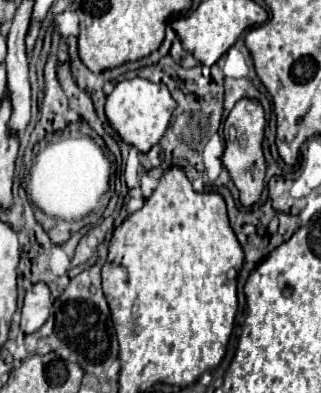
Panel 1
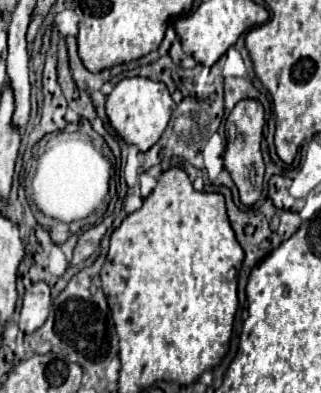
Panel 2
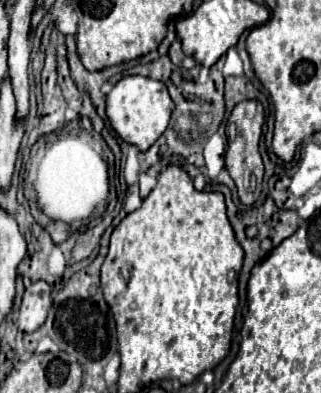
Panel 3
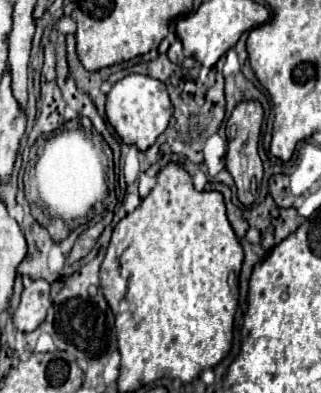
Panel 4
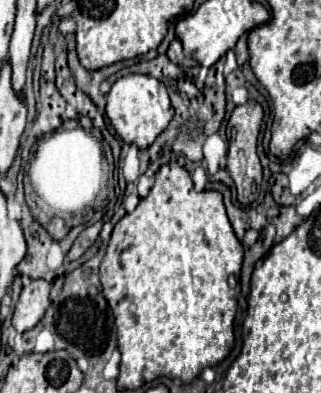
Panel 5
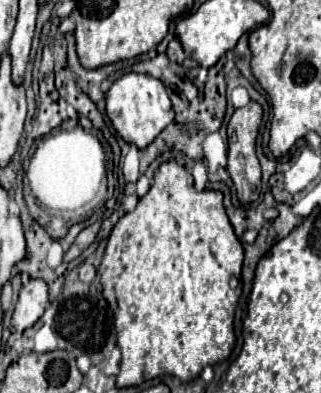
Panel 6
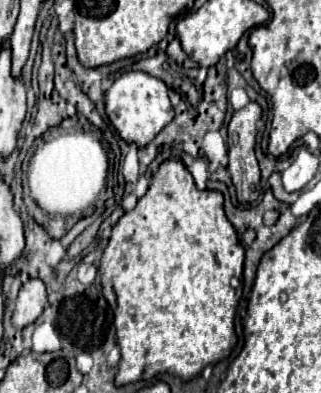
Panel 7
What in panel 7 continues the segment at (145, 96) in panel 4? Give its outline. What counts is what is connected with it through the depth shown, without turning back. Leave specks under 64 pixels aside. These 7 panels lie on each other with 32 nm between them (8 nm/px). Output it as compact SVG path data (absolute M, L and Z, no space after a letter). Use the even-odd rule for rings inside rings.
M126 72L106 92L106 114L124 142L142 148L174 118L174 108L168 98L168 88L160 78L146 72Z

